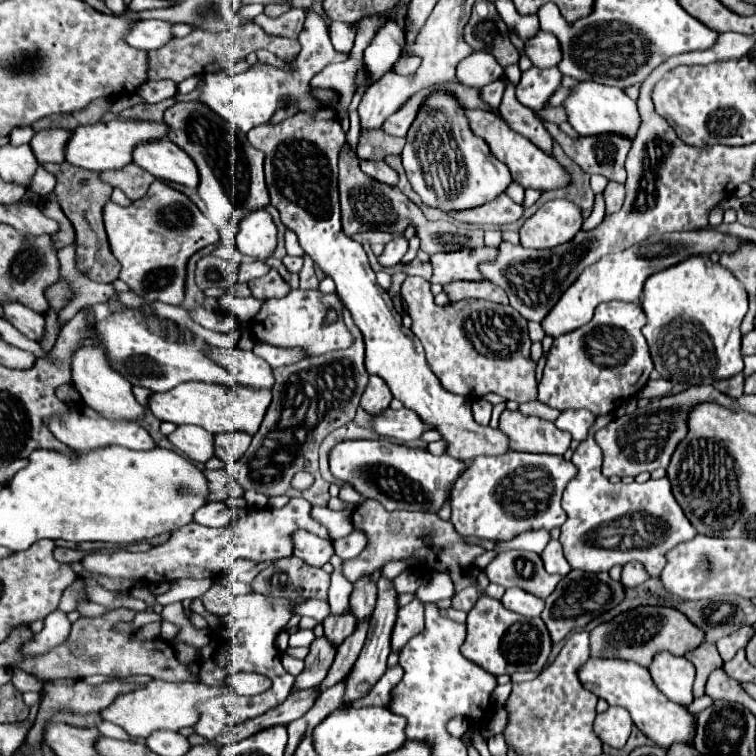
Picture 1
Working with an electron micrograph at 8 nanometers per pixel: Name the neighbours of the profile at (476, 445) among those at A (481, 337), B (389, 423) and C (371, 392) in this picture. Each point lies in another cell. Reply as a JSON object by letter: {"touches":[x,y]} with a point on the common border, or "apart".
{"A":{"touches":[433,372]},"B":{"touches":[420,417]},"C":{"touches":[384,382]}}

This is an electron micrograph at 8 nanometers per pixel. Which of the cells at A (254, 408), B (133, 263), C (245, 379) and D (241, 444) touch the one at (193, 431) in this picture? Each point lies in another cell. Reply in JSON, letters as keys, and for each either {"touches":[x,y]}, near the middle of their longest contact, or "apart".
{"A":{"touches":[198,426]},"B":"apart","C":"apart","D":{"touches":[213,445]}}

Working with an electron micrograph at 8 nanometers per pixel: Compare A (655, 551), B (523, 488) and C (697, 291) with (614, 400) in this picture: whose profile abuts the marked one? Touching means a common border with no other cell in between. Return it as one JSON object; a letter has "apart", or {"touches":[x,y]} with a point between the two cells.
{"A":{"touches":[605,414]},"B":"apart","C":{"touches":[644,336]}}

